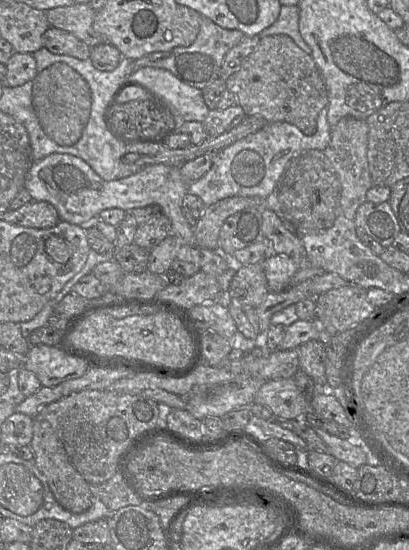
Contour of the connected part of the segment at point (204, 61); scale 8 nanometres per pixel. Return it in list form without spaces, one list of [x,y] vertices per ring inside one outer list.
[[[202,16],[198,35],[190,46],[175,47],[165,52],[154,52],[133,60],[132,72],[142,67],[165,69],[182,82],[202,89],[219,78],[219,71],[226,53],[238,44],[244,36],[239,30],[222,28],[209,18]]]

